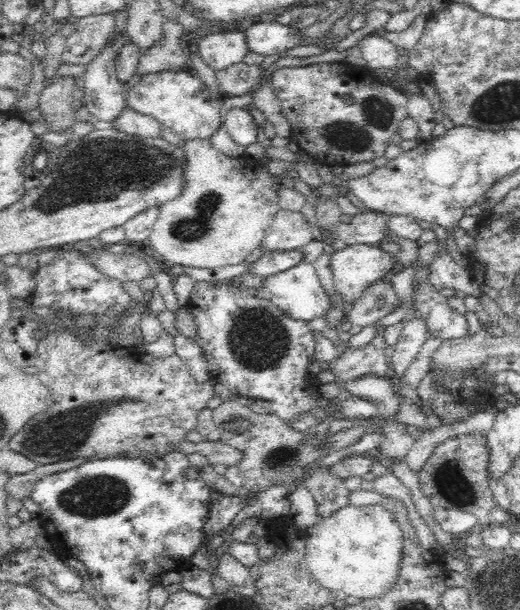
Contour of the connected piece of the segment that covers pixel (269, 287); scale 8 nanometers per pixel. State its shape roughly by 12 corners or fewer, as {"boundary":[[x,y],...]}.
{"boundary":[[311,263],[266,278],[254,297],[312,322],[332,301]]}

